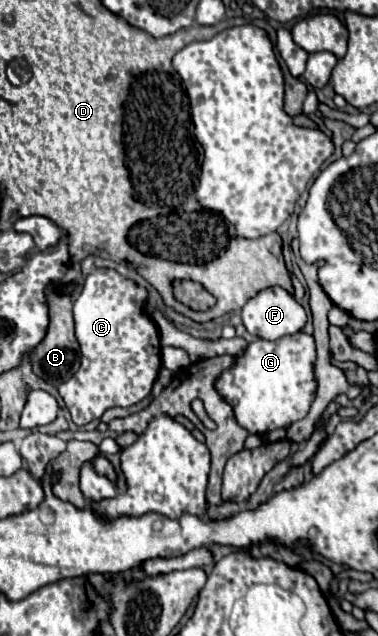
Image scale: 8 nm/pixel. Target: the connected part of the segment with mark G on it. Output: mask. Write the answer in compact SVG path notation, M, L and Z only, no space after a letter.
M297 332L275 342L257 338L247 344L243 354L235 356L233 366L225 368L215 380L215 390L233 408L235 420L249 434L265 434L275 428L287 428L301 420L315 398L315 340L311 334Z

